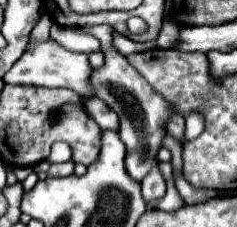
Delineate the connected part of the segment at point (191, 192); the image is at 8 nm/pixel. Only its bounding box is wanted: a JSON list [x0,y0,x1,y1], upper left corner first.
[175,177,219,205]

